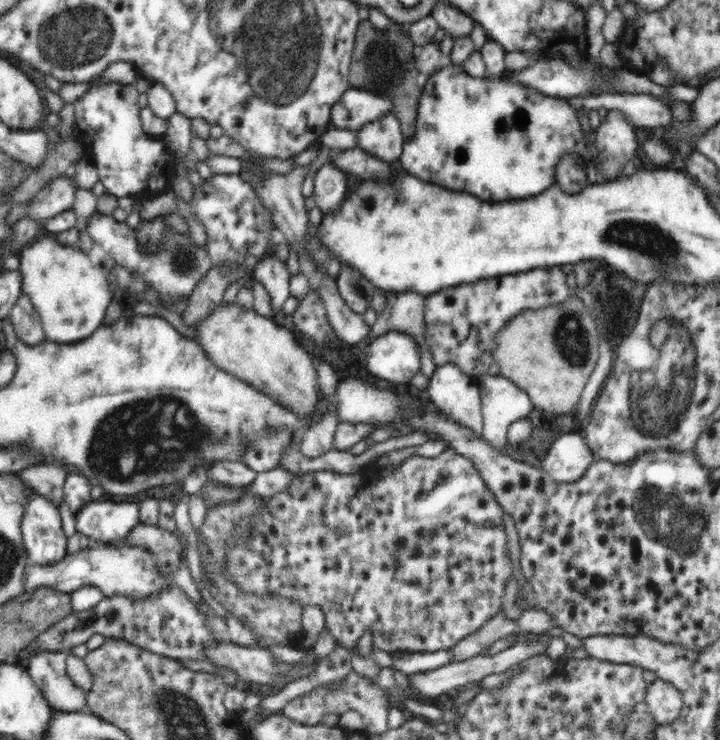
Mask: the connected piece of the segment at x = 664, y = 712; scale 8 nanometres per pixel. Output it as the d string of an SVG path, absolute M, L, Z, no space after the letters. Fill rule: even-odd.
M661 679L652 682L650 692L646 694L646 701L656 722L660 724L675 721L683 707L681 691Z

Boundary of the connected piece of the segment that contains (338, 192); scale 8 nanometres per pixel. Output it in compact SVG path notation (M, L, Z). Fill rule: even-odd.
M332 162L322 165L315 174L314 194L316 206L322 214L340 207L348 191L348 173L338 169Z

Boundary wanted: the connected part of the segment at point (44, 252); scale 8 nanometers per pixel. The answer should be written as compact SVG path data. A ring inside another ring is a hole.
M53 234L42 238L35 243L26 245L17 255L19 280L21 282L21 294L28 297L34 306L43 326L45 339L55 343L75 343L90 337L95 330L102 326L106 308L114 299L110 285L108 285L108 274L105 267L92 264L88 254L79 247L60 245L56 242Z

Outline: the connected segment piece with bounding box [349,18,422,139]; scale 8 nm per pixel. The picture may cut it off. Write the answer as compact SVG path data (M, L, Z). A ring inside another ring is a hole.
M368 18L358 23L350 64L351 87L393 99L391 112L401 123L402 133L406 139L412 138L415 132L416 112L422 96L422 90L417 84L417 77L420 74L416 69L417 48L402 25L390 25L387 30L379 31ZM361 61L368 64L363 65Z

